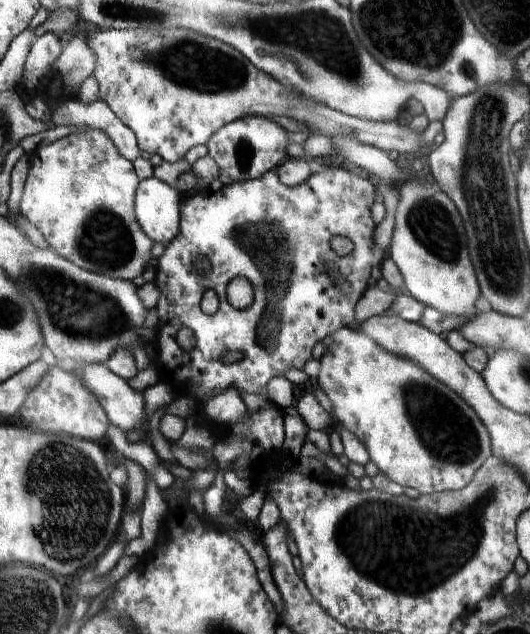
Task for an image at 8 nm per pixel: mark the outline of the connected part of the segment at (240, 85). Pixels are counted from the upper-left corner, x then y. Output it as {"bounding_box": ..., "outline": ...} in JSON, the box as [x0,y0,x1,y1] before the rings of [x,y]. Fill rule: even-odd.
{"bounding_box":[88,26,422,162],"outline":[[[174,26],[158,30],[101,29],[90,36],[88,46],[96,54],[96,68],[92,75],[98,82],[99,99],[108,104],[118,120],[122,120],[134,132],[141,150],[151,155],[158,154],[166,162],[178,162],[192,146],[206,144],[226,123],[233,123],[244,116],[288,116],[304,122],[315,134],[354,136],[358,142],[376,146],[387,153],[396,150],[399,154],[412,154],[422,146],[420,133],[408,128],[406,121],[372,122],[332,110],[302,93],[294,92],[289,86],[283,86],[229,44],[190,29]]]}

